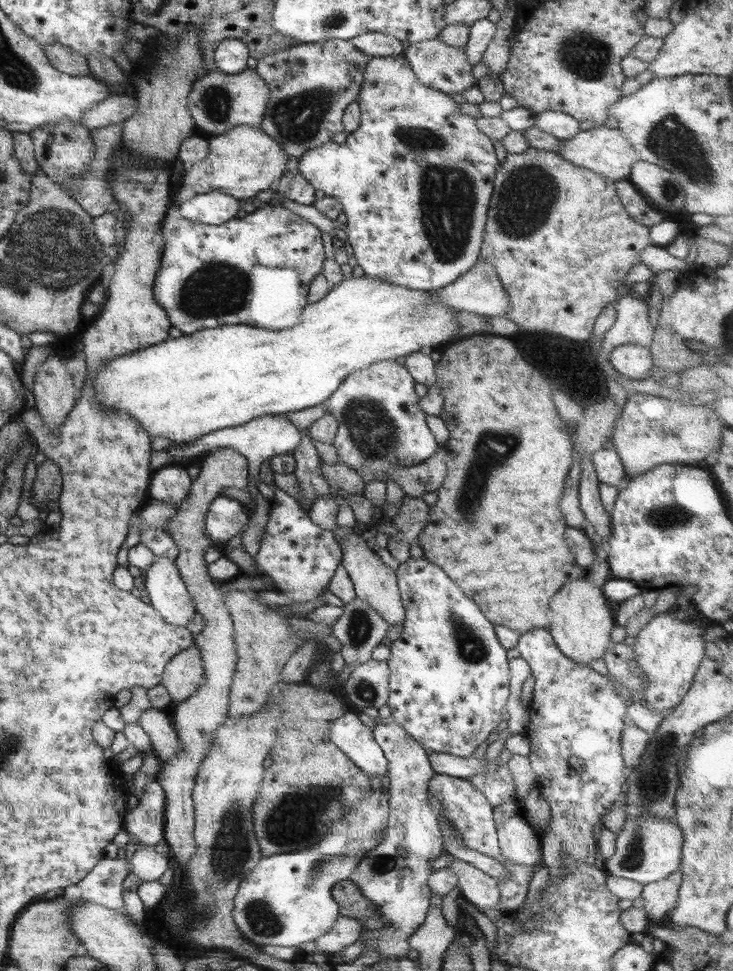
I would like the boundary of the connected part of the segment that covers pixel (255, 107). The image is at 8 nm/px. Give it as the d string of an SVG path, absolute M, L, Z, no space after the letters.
M246 67L240 74L214 70L192 84L187 109L191 112L197 132L209 137L224 134L234 126L260 126L268 101L270 86L256 69Z

